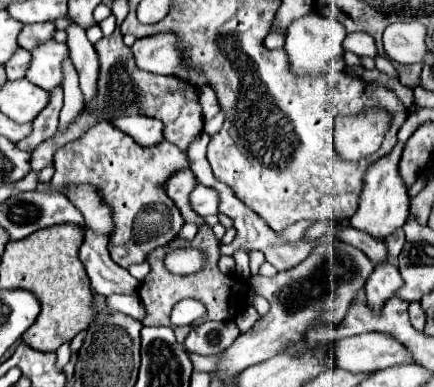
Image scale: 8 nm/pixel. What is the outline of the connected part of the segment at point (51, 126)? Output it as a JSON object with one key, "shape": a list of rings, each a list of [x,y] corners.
{"shape":[[[51,90],[51,102],[43,108],[43,112],[33,120],[33,132],[25,140],[17,142],[21,150],[35,150],[35,146],[47,138],[51,138],[57,132],[59,124],[59,112],[63,108],[63,90]]]}

